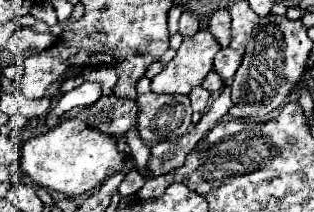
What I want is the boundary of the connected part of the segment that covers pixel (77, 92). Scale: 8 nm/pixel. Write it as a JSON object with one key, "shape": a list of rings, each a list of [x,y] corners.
{"shape":[[[86,81],[80,87],[64,93],[58,99],[58,103],[48,111],[48,115],[46,115],[46,127],[48,129],[54,129],[54,125],[60,123],[62,115],[68,113],[72,107],[90,105],[90,103],[98,101],[98,97],[100,97],[100,87],[98,87],[98,83],[90,83],[90,81]]]}

